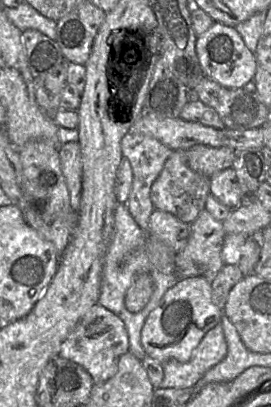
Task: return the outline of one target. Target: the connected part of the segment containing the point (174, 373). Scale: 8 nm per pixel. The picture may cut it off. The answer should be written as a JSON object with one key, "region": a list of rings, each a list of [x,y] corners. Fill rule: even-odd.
{"region":[[[220,321],[204,335],[189,361],[168,360],[163,364],[164,377],[160,388],[192,388],[226,354],[227,344]]]}

